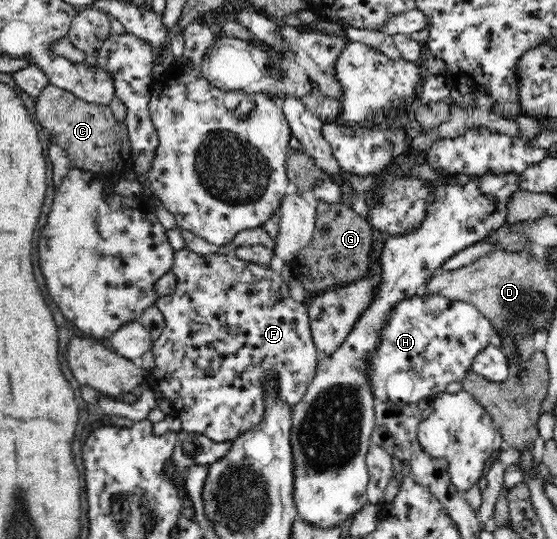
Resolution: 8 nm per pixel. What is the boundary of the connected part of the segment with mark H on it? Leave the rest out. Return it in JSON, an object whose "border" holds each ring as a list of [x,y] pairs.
{"border":[[[424,291],[417,296],[401,299],[395,303],[390,319],[382,327],[382,338],[373,353],[366,360],[366,373],[369,374],[369,389],[373,397],[385,403],[404,406],[410,403],[431,399],[446,391],[449,383],[461,382],[467,371],[472,369],[473,357],[493,344],[500,347],[500,335],[493,330],[491,323],[471,303],[450,300],[439,294],[427,294]]]}

